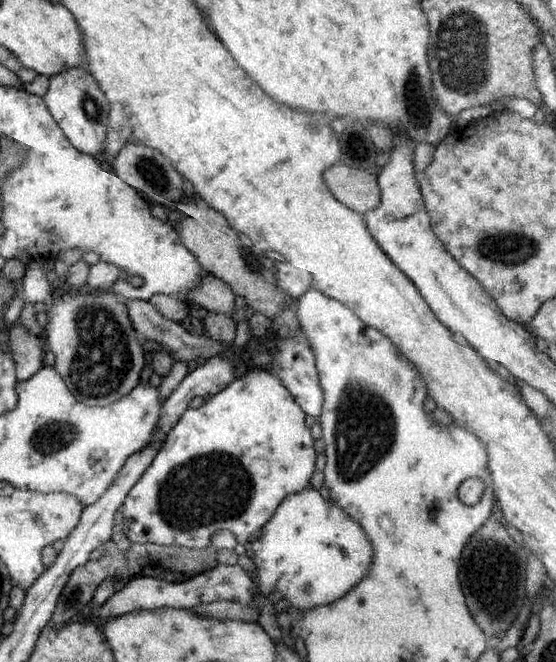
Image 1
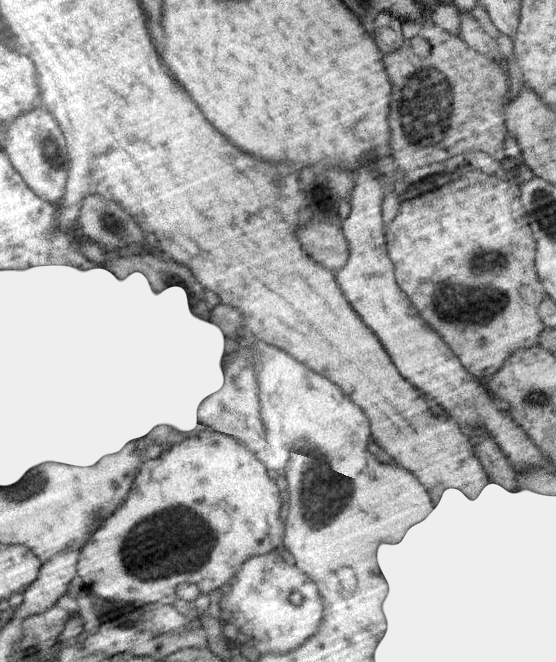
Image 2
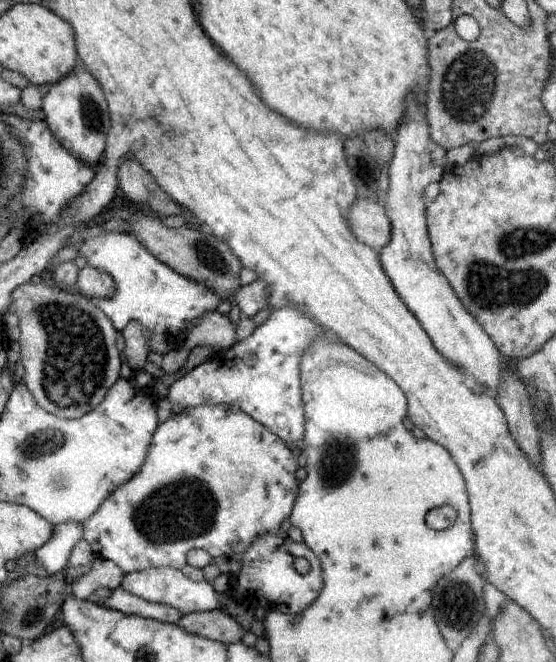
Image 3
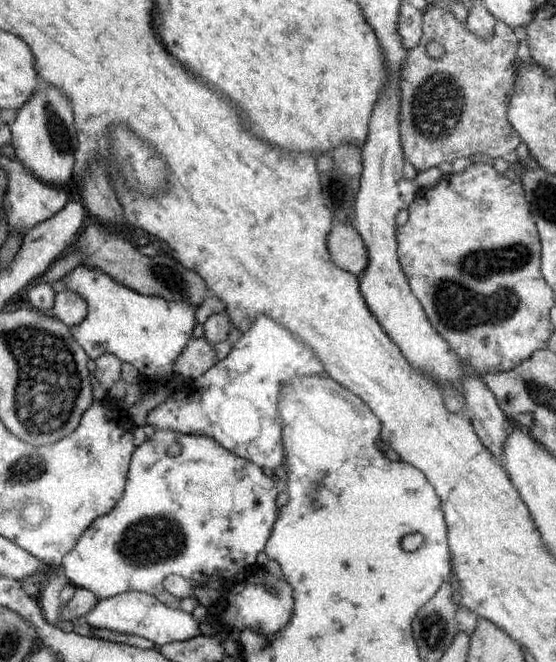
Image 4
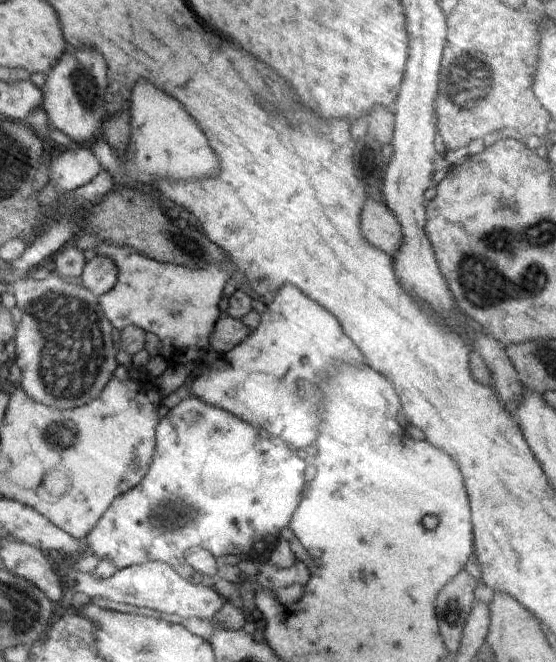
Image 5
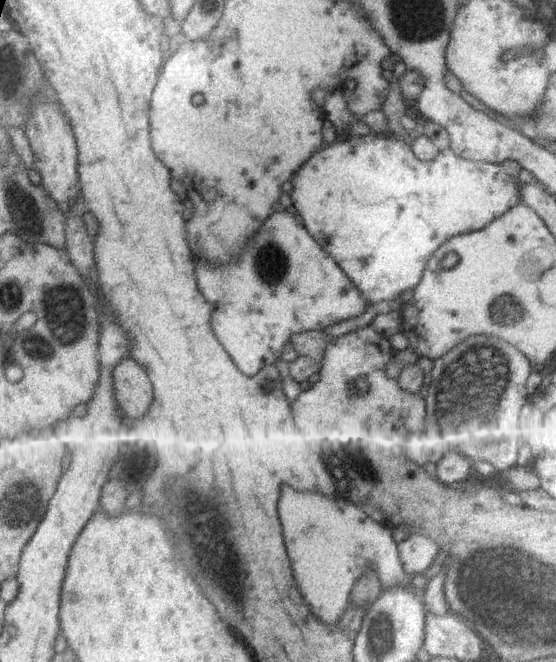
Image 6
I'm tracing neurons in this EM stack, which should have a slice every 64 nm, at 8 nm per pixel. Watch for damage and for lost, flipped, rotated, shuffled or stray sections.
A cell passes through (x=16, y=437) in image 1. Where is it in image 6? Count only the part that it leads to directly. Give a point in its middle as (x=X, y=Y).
(x=489, y=289)

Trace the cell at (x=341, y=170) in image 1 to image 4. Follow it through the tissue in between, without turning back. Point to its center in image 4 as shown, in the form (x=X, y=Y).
(x=345, y=247)

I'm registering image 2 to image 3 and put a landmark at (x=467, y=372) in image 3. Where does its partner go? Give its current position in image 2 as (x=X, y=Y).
(x=431, y=391)

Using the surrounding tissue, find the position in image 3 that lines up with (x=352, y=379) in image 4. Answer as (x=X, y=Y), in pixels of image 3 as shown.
(x=378, y=355)

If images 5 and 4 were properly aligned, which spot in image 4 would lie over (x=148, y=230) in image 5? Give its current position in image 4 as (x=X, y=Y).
(x=120, y=258)

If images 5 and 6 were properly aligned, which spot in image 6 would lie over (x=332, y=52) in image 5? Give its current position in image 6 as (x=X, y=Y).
(x=139, y=574)

